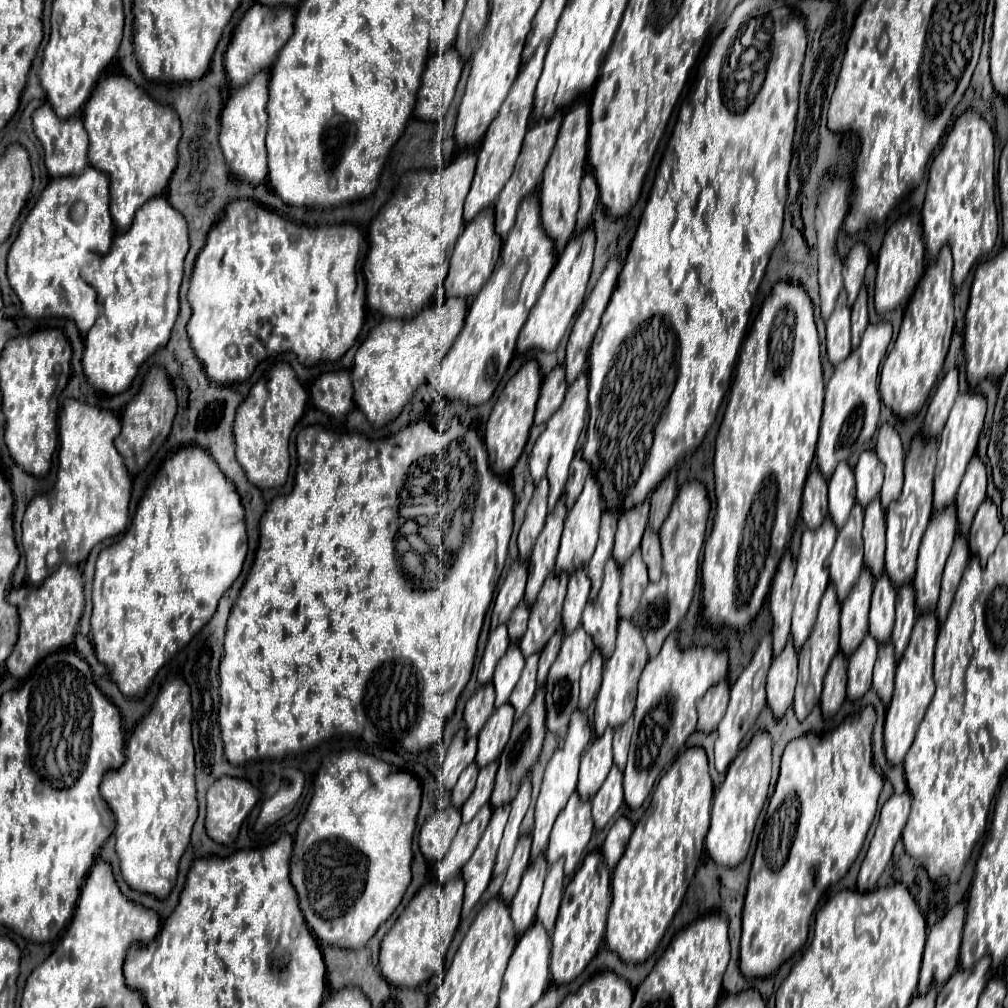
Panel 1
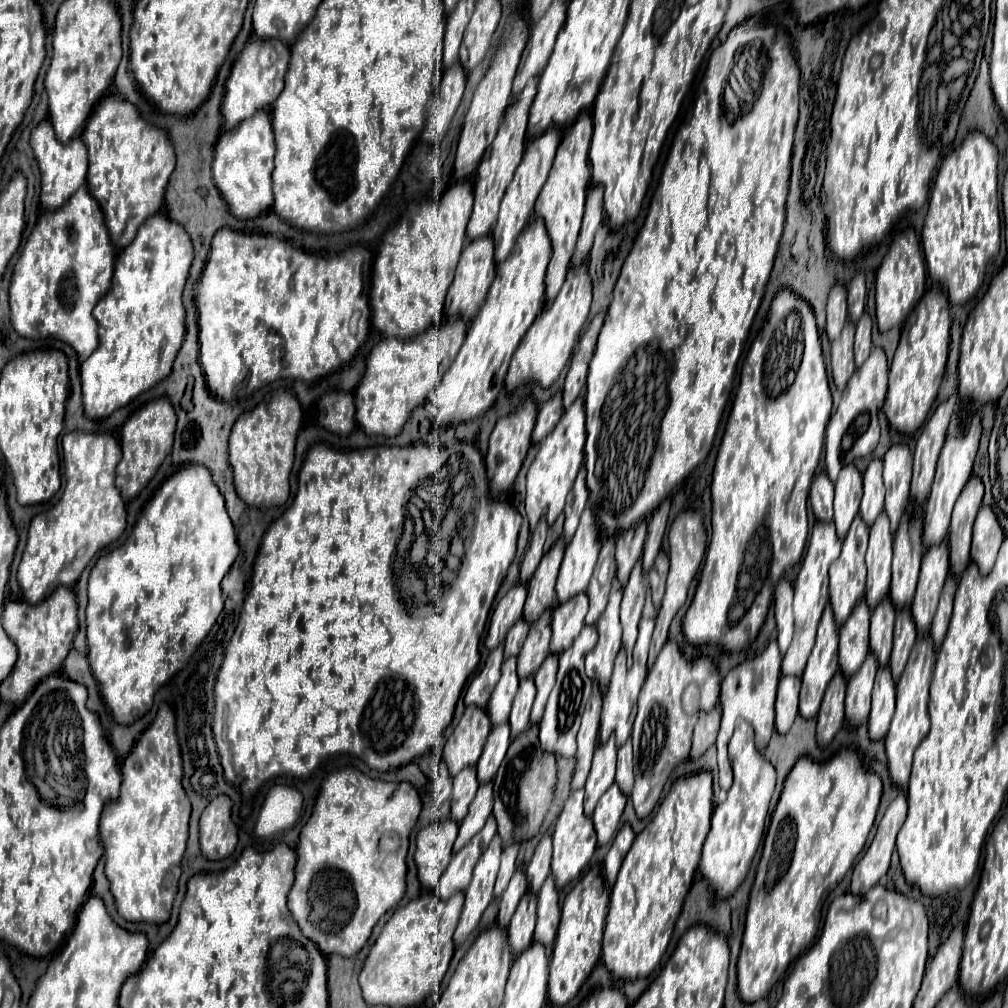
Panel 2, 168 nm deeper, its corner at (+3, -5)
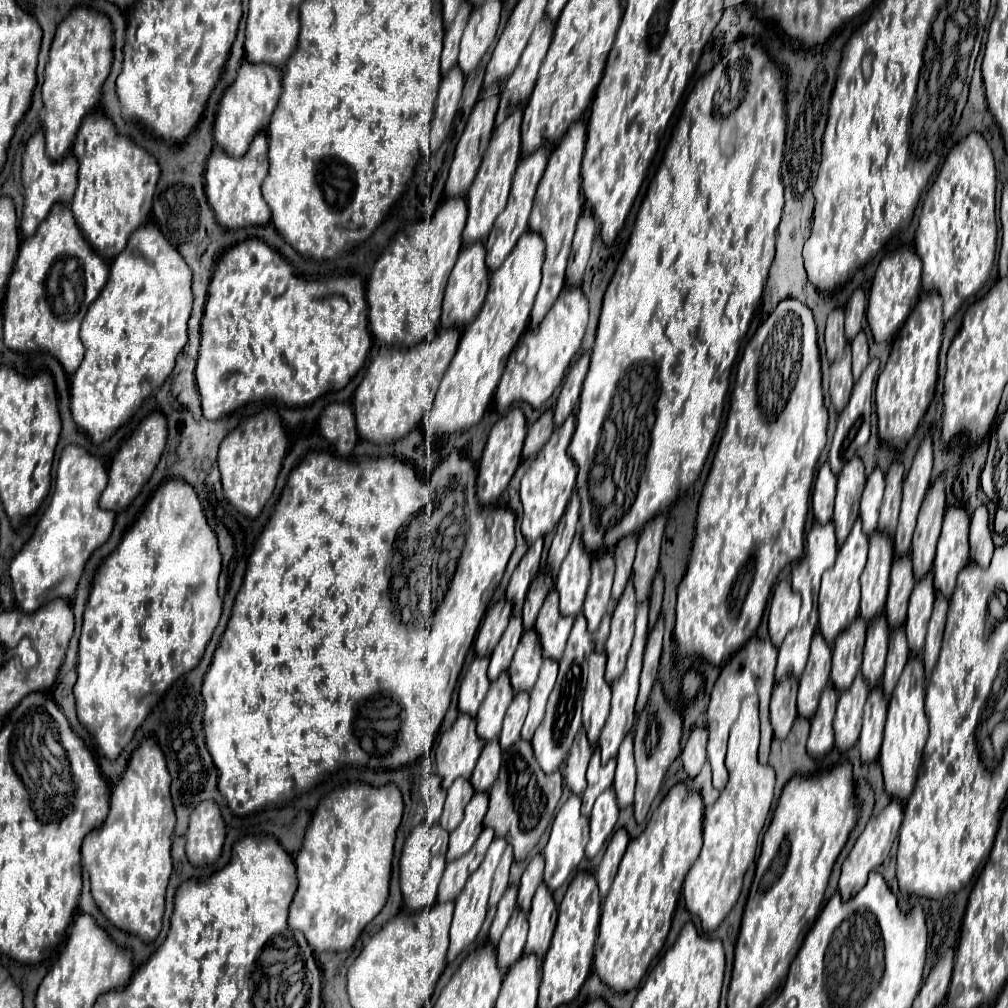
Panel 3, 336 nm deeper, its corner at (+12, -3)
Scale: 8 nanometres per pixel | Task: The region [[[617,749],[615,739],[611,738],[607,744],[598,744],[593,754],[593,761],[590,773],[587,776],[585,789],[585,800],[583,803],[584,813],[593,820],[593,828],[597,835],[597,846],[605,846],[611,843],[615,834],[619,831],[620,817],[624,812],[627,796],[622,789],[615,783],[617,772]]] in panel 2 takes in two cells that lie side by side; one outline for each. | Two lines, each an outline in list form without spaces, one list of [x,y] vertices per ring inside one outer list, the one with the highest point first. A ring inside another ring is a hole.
[[[611,738],[607,741],[607,744],[598,744],[593,754],[590,773],[584,785],[585,800],[583,809],[588,817],[593,815],[600,797],[615,783],[617,749],[615,739]]]
[[[618,783],[612,784],[600,797],[600,801],[591,816],[598,847],[611,843],[615,838],[621,825],[620,817],[624,812],[626,801],[627,796],[623,794]]]

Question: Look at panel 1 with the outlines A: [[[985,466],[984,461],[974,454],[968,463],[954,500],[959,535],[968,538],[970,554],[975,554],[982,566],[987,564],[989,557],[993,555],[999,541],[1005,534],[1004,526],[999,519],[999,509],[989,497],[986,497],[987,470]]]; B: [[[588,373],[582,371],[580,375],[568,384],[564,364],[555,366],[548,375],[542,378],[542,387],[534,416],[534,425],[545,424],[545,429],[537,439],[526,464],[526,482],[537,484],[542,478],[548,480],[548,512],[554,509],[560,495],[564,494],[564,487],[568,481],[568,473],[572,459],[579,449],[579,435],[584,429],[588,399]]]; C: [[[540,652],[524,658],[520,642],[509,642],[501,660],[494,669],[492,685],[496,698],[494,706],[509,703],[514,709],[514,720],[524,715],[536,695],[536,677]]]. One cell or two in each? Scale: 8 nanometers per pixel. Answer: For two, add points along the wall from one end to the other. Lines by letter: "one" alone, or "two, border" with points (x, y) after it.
A: two, border (986, 497), (974, 514), (967, 536)
B: two, border (568, 384), (562, 401), (545, 421), (545, 424)
C: two, border (525, 658), (523, 668), (512, 688), (508, 702)

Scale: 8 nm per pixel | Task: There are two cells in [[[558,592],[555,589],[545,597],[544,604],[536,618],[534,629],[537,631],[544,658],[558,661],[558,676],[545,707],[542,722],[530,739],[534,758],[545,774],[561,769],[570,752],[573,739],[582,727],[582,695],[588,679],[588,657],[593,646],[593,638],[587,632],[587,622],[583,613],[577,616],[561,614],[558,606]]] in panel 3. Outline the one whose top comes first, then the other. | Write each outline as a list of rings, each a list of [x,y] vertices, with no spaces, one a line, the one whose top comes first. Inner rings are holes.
[[[553,589],[545,597],[534,624],[544,658],[555,661],[561,659],[574,624],[573,616],[561,614],[558,602],[558,592]]]
[[[583,613],[574,616],[574,624],[567,640],[565,650],[558,661],[558,676],[545,707],[542,722],[530,739],[534,758],[541,771],[545,774],[561,769],[566,756],[570,752],[573,739],[582,727],[582,695],[588,679],[588,657],[593,646],[593,638],[587,632],[587,622]]]

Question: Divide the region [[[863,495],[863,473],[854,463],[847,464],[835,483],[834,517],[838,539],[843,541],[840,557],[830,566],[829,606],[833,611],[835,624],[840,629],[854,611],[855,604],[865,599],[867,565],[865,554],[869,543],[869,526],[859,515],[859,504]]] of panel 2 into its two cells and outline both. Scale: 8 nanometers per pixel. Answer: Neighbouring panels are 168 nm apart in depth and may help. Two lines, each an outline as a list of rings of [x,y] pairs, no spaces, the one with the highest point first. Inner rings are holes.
[[[854,463],[847,464],[835,483],[834,517],[838,539],[843,541],[854,517],[859,515],[863,495],[863,473]]]
[[[860,515],[854,517],[846,539],[843,540],[840,557],[830,566],[830,599],[829,606],[833,611],[835,624],[840,629],[854,611],[855,604],[865,599],[867,565],[865,554],[869,543],[869,526],[866,526]]]

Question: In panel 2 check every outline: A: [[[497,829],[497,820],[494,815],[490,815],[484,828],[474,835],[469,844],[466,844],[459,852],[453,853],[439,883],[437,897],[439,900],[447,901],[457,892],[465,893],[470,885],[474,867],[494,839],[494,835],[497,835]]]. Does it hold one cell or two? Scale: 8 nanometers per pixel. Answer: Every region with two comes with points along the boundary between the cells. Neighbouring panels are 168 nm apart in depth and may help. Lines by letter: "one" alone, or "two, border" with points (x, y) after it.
A: one

